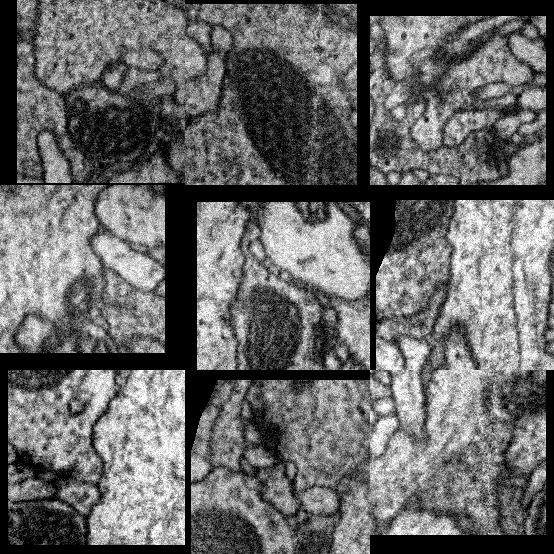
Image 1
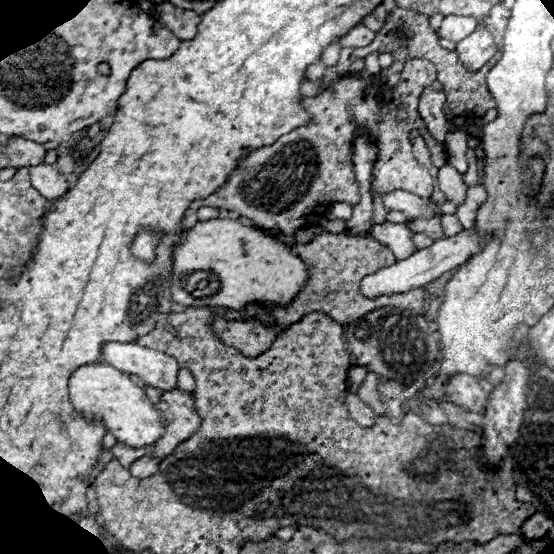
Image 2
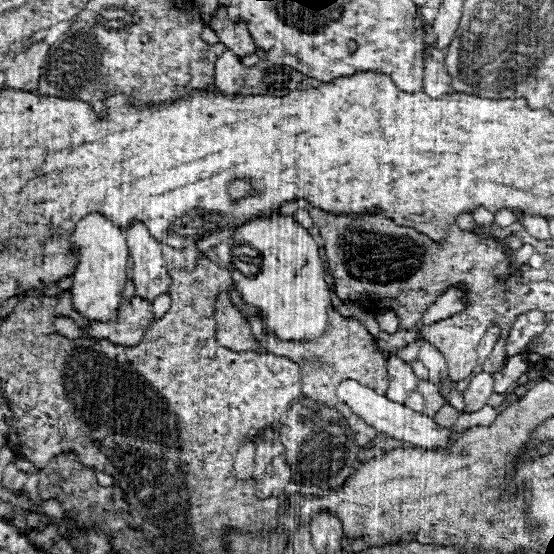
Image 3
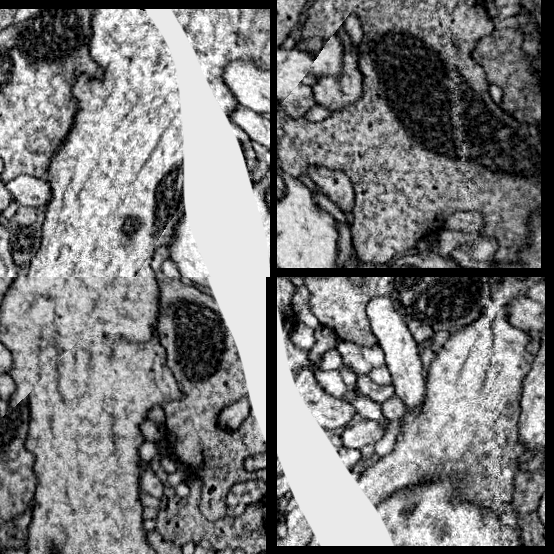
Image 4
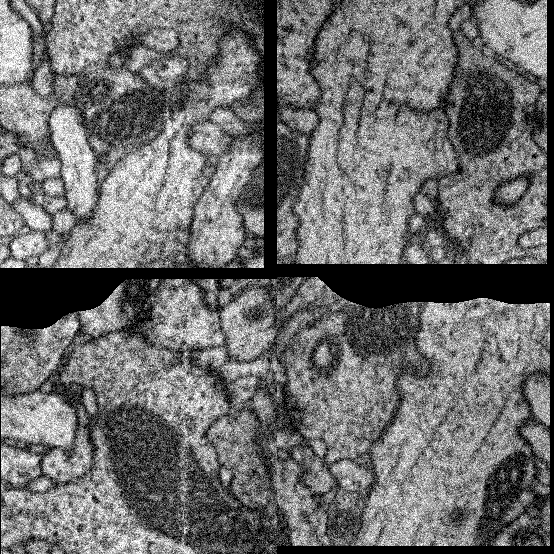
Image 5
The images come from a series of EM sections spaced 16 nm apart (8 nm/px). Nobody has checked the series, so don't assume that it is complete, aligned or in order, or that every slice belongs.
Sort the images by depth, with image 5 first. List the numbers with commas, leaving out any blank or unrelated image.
5, 4, 3, 2, 1

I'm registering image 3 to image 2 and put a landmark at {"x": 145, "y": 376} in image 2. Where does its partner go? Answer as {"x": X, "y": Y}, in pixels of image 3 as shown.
{"x": 138, "y": 271}

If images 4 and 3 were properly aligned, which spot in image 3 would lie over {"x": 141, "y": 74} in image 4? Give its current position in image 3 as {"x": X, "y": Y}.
{"x": 96, "y": 156}

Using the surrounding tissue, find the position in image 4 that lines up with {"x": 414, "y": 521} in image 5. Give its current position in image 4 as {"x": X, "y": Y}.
{"x": 91, "y": 232}

